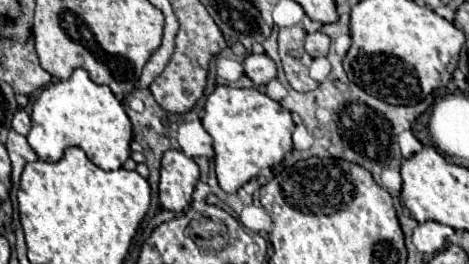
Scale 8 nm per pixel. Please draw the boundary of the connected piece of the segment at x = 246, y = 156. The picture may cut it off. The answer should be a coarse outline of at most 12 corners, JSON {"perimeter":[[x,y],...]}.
{"perimeter":[[216,86],[202,126],[230,194],[292,150],[290,112]]}

